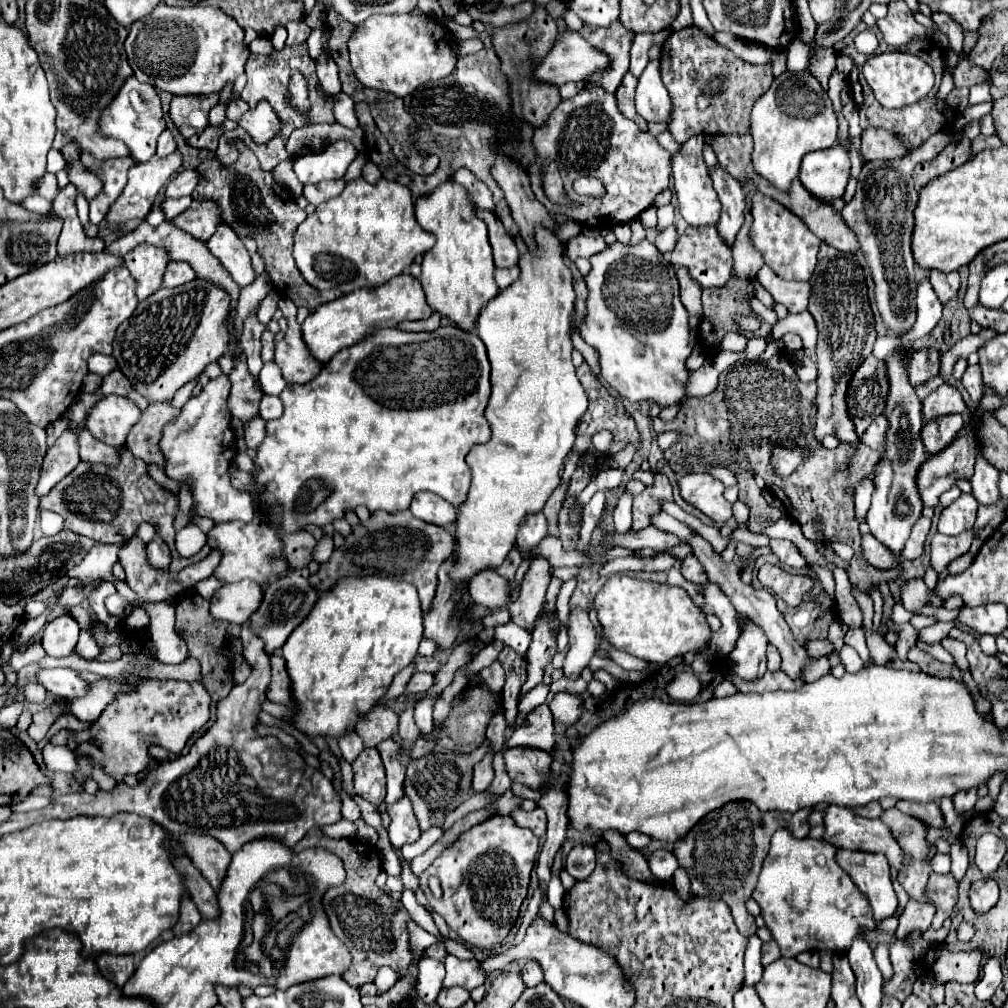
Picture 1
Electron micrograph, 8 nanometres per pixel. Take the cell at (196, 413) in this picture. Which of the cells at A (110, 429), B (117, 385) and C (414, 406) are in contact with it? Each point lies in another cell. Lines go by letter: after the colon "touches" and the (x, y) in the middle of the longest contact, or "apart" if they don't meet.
A: apart
B: apart
C: touches (241, 520)

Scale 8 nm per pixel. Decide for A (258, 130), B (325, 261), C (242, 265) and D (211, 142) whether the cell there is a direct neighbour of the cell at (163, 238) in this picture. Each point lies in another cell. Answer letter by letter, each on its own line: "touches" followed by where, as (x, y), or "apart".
A: apart
B: apart
C: touches (222, 265)
D: apart

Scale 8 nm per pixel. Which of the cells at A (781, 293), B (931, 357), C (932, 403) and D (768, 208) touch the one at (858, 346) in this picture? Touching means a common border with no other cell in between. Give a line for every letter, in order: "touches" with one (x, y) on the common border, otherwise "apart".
A: touches (810, 294)
B: apart
C: apart
D: touches (816, 260)

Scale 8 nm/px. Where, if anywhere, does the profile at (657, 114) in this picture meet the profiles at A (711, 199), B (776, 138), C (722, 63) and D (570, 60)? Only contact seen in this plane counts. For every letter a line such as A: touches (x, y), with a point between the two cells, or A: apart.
A: apart
B: apart
C: touches (667, 90)
D: apart

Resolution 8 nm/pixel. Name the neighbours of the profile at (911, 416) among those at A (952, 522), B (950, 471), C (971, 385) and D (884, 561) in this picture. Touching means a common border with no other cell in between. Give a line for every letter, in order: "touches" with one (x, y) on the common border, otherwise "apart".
A: apart
B: touches (916, 483)
C: apart
D: touches (884, 544)

